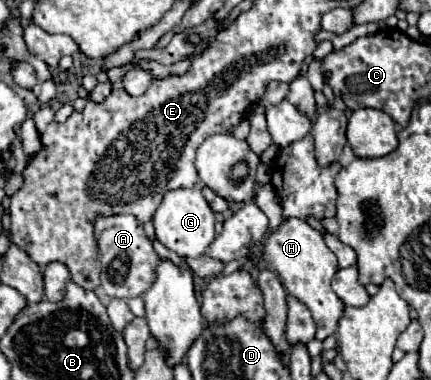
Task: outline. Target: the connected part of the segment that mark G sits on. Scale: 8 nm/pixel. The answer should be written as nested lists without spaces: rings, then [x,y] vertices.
[[[200,186],[192,188],[180,188],[180,190],[168,190],[164,194],[162,204],[158,206],[154,214],[154,228],[156,238],[172,252],[176,252],[182,258],[198,258],[206,252],[206,248],[214,240],[214,212],[204,198],[204,192]]]

